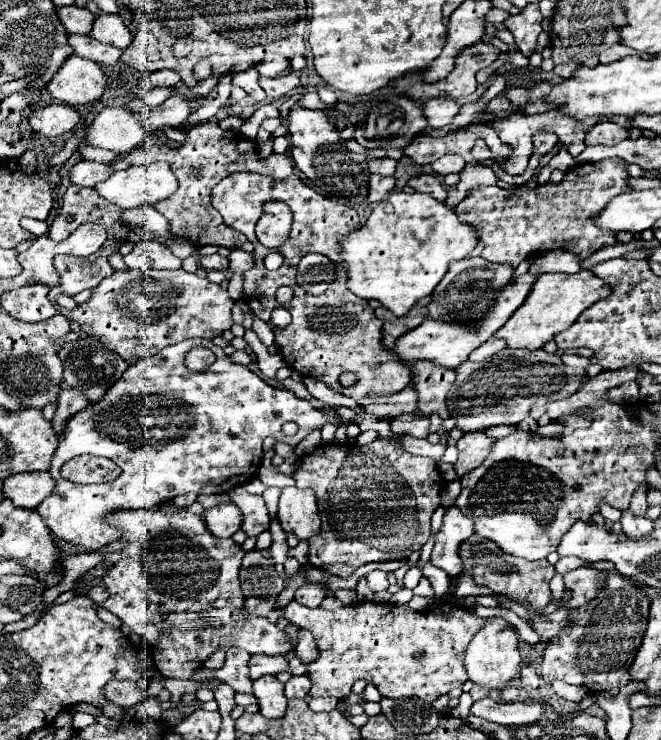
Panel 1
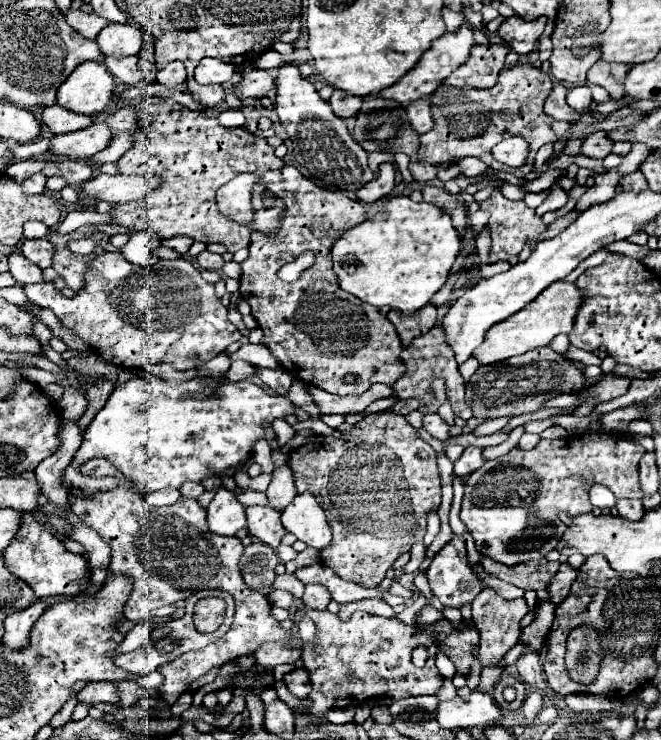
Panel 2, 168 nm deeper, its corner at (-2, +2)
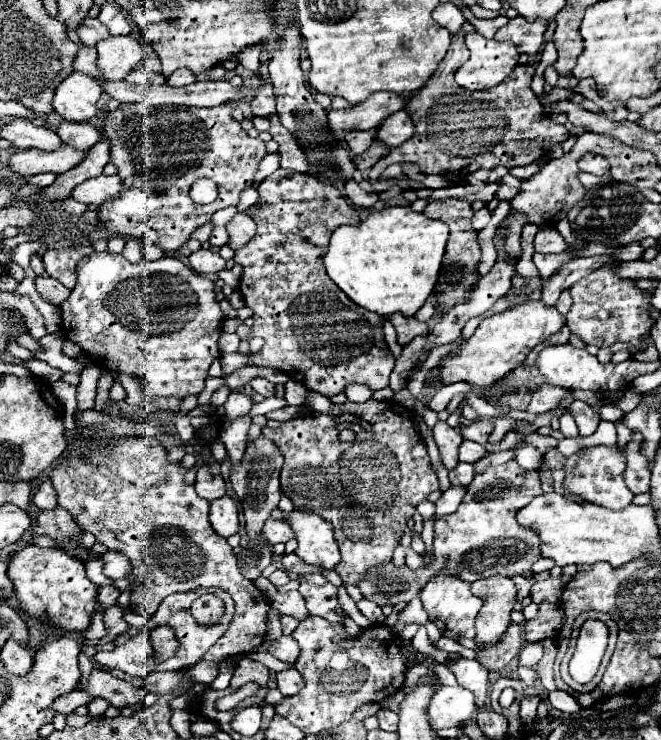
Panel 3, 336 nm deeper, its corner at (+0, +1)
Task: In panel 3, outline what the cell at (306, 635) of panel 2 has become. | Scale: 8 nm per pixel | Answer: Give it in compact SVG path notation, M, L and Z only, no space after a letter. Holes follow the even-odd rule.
M289 591L289 593L273 593L267 597L269 605L279 609L285 615L293 615L299 621L303 621L307 617L307 607L303 603L303 597L299 595L299 591Z

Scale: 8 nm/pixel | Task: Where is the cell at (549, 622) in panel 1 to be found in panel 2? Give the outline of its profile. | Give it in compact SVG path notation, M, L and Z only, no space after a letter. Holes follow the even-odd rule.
M543 602L543 604L537 608L537 614L535 614L535 620L531 622L531 626L523 630L521 640L523 640L525 644L529 644L529 648L535 650L537 654L541 654L541 652L545 650L545 638L547 638L547 632L549 632L549 628L551 628L553 616L555 616L555 606L553 606L553 602Z

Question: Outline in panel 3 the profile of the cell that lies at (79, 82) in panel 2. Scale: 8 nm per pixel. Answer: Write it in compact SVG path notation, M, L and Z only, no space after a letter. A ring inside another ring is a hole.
M71 73L55 91L53 109L65 121L89 121L97 115L97 99L101 97L103 89L97 79Z

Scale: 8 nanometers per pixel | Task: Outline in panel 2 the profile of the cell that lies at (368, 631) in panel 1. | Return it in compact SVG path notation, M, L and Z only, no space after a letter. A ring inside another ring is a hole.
M275 590L275 594L269 596L269 602L273 606L281 606L285 610L295 608L297 612L309 616L315 626L317 626L317 634L315 640L311 644L303 644L303 666L309 672L311 678L311 708L309 712L313 714L313 718L321 718L325 714L325 710L329 708L345 708L345 706L359 706L365 698L371 696L389 696L389 698L405 698L405 696L417 696L417 694L437 694L439 688L443 686L445 678L437 672L435 668L435 656L437 652L443 652L449 660L453 660L457 674L465 676L471 672L471 662L473 662L473 648L479 644L479 632L475 628L475 624L465 624L461 622L459 628L453 628L449 620L439 620L435 624L431 624L429 628L421 628L421 626L407 626L397 618L381 618L381 616L373 616L367 612L355 612L351 616L351 620L341 622L335 614L327 612L327 610L311 610L305 608L301 598L295 598L291 592L287 590ZM415 646L427 646L429 648L429 660L423 668L415 668L411 662L411 650Z

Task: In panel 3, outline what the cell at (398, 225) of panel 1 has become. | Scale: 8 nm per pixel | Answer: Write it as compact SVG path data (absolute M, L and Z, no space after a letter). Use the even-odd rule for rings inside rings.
M387 207L355 227L335 229L323 263L331 281L359 307L383 317L397 311L413 317L439 279L447 237L447 223L427 219L411 207Z

